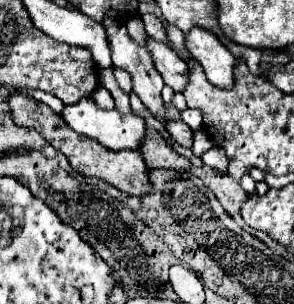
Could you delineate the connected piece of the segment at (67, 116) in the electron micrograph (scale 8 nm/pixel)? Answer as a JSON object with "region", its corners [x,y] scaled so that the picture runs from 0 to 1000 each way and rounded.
{"region":[[[286,322],[286,336],[259,342],[259,349],[224,349],[211,368],[211,388],[231,401],[231,414],[340,474],[354,474],[367,493],[408,500],[408,493],[456,493],[469,500],[483,480],[483,461],[497,447],[497,401],[476,382],[408,382],[401,362],[340,362],[313,322]]]}

